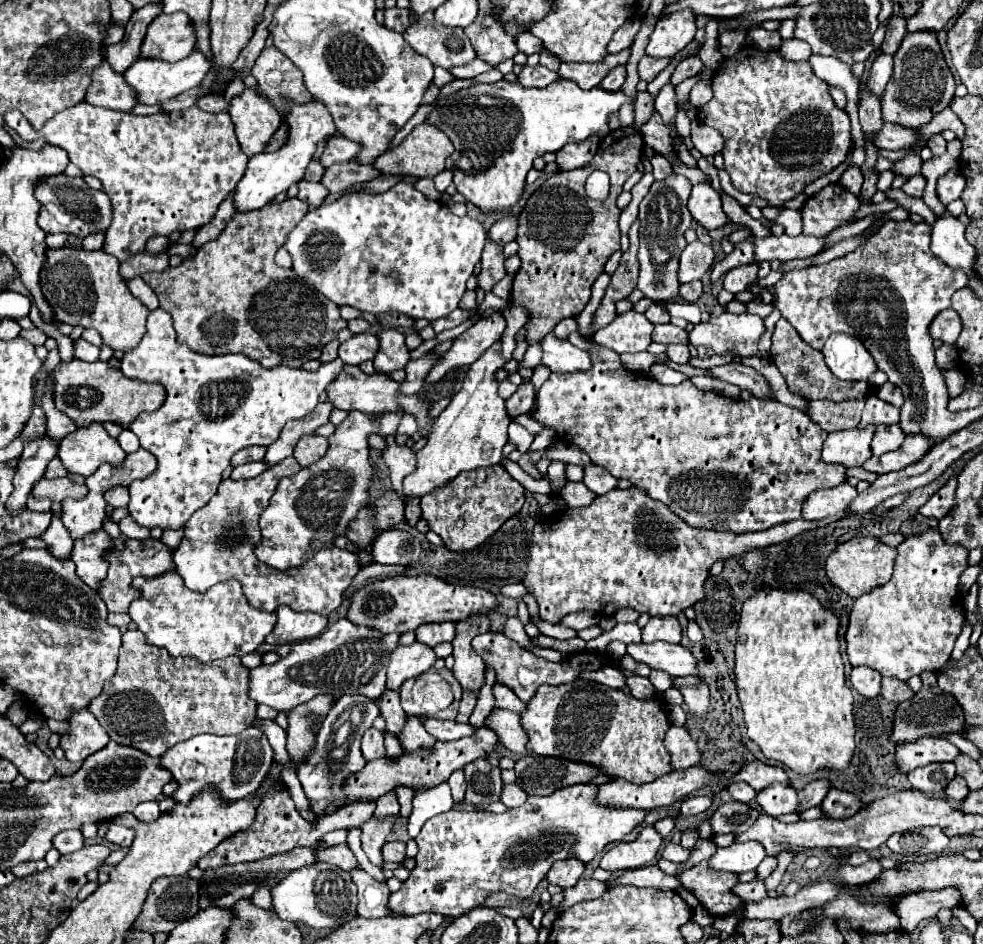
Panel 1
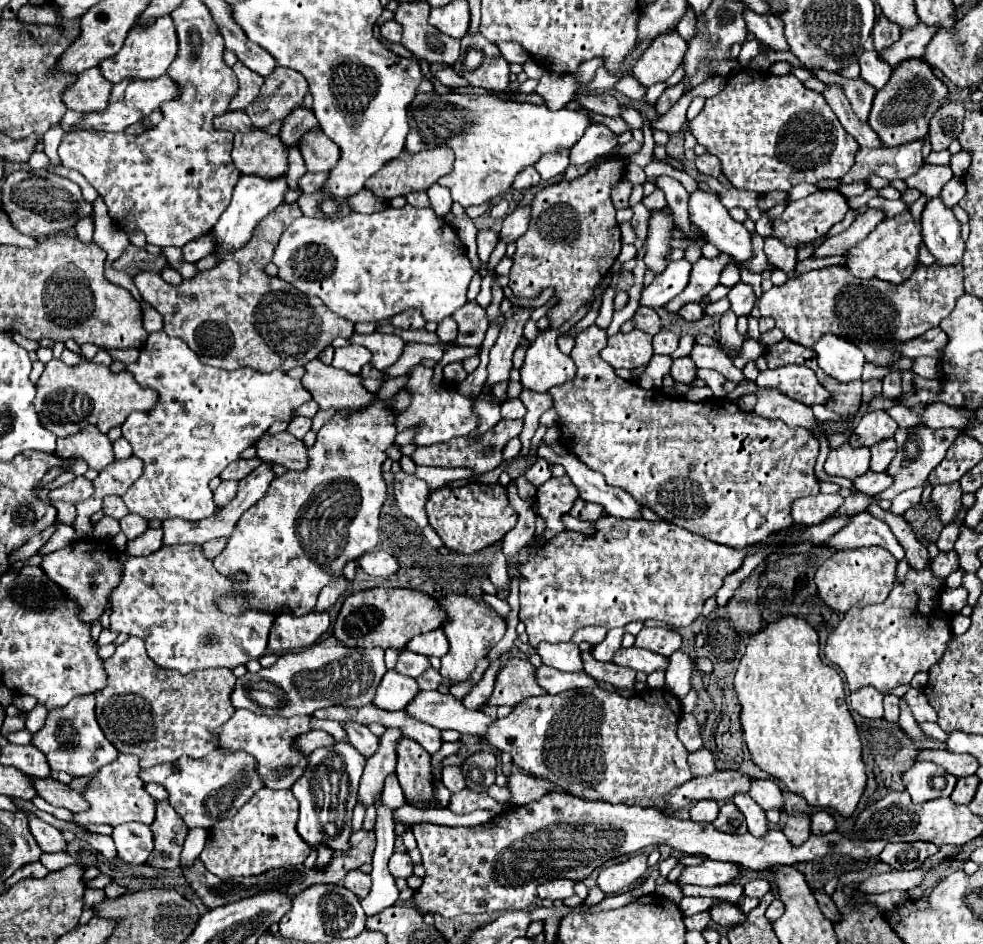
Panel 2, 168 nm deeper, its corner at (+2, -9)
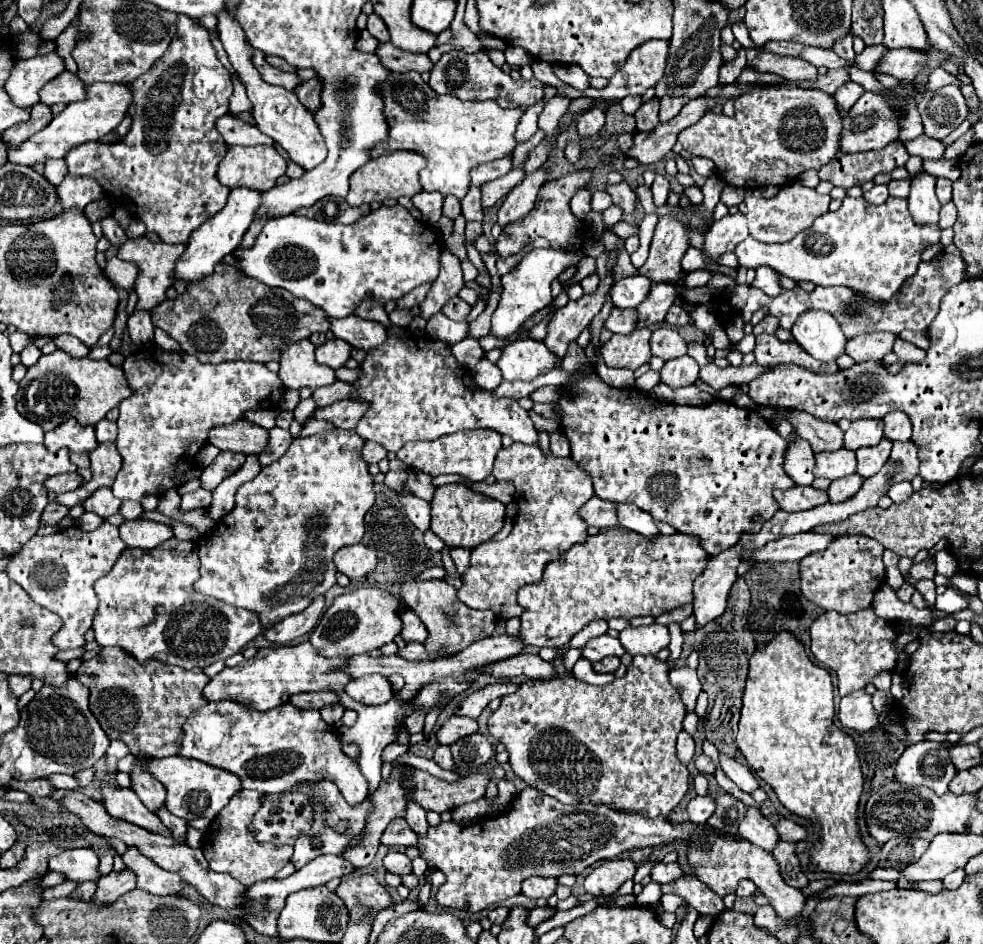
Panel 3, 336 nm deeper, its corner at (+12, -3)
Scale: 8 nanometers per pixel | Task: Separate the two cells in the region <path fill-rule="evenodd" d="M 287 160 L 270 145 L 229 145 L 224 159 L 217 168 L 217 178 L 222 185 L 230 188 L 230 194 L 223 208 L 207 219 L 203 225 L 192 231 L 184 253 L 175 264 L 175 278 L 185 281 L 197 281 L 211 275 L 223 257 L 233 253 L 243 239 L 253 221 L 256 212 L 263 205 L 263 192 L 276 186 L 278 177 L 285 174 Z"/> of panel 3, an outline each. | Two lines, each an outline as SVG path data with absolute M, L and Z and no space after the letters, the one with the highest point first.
M229 145L217 168L217 178L230 188L268 191L285 174L287 160L270 145Z
M247 187L232 188L223 208L192 231L184 253L176 261L175 278L191 282L211 275L225 255L237 250L243 239L242 236L246 234L252 222L257 220L256 212L261 205L263 205L263 191Z

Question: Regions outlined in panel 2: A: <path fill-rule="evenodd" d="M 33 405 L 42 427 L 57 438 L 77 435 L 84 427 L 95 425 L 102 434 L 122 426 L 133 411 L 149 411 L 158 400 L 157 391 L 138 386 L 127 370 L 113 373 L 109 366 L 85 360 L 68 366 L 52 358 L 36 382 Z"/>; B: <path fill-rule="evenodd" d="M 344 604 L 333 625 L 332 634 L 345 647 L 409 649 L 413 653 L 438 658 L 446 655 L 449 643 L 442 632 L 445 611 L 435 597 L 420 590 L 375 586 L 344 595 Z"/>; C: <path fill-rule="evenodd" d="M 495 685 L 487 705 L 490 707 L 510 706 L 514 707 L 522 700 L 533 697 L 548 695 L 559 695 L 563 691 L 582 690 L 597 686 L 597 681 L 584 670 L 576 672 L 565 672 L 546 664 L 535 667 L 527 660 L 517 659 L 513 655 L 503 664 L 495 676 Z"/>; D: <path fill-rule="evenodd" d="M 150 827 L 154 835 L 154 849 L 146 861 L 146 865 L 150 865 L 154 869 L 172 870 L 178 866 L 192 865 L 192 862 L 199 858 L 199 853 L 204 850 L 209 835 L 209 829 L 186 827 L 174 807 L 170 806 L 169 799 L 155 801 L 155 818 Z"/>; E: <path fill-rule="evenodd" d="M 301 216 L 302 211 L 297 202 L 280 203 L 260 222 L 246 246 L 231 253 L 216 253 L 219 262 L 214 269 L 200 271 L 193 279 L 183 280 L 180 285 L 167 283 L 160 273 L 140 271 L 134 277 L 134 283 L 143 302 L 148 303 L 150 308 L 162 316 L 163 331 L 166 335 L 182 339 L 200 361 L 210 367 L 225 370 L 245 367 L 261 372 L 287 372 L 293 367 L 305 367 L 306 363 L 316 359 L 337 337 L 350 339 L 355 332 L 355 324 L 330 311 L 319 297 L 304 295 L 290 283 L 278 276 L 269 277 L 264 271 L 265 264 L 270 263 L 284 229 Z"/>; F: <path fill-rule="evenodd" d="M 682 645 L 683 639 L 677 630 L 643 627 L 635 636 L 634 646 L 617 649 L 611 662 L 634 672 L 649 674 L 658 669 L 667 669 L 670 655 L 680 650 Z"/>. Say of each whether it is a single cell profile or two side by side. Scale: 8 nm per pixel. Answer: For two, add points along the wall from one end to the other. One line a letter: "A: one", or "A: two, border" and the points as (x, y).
A: one
B: two, border (440, 628), (434, 628), (415, 635), (405, 647)
C: two, border (535, 667), (534, 675), (536, 682), (545, 693)
D: two, border (189, 829), (180, 852), (181, 865)
E: one
F: two, border (634, 646), (647, 648), (668, 658)

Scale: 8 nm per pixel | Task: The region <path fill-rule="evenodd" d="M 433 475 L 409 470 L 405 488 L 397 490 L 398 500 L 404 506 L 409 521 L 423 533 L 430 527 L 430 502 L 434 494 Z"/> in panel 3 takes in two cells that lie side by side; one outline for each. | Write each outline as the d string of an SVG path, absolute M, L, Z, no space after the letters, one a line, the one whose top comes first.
M409 470L405 488L418 497L424 498L425 501L431 502L435 490L432 485L434 478L433 475L419 472L419 470Z
M406 488L397 490L398 500L404 506L409 521L416 526L419 532L423 533L430 527L431 508L430 502L420 498Z

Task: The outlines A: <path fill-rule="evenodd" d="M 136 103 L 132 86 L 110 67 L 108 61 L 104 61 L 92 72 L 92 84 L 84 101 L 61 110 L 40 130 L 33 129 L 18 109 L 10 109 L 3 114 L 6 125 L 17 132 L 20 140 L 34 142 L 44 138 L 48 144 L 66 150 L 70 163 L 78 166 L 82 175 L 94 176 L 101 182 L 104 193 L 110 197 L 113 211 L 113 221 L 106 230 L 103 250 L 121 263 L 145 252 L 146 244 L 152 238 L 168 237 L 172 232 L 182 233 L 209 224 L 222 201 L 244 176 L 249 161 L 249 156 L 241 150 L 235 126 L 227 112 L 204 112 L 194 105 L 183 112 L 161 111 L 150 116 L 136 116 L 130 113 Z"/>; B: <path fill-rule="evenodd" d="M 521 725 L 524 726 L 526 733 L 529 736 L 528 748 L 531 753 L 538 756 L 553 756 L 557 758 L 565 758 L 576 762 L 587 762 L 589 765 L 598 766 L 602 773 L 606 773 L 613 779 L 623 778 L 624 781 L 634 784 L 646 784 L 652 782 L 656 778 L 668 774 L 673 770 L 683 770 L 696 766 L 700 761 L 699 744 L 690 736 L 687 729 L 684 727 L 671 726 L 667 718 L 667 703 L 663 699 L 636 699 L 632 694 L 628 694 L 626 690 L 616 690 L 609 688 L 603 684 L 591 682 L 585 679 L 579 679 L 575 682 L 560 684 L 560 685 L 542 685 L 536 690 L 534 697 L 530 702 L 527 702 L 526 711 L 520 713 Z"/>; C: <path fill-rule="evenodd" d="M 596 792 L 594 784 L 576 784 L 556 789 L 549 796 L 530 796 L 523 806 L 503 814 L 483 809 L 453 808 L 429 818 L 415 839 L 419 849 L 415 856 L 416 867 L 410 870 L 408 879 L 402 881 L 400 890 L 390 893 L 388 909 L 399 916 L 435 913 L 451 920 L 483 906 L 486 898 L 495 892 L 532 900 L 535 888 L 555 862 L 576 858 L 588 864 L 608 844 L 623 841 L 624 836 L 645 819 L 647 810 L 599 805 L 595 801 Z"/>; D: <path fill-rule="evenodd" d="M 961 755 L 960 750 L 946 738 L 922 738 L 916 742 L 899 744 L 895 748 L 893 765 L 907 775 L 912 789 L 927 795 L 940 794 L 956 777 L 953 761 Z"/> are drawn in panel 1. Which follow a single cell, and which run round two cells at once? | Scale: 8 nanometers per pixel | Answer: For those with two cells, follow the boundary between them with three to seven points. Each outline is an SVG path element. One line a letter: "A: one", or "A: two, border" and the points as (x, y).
A: two, border (84, 101), (109, 109), (129, 112)
B: two, border (670, 725), (664, 734), (663, 743), (669, 754), (670, 766), (672, 768)
C: one
D: two, border (952, 763), (928, 763), (915, 767), (907, 775)

